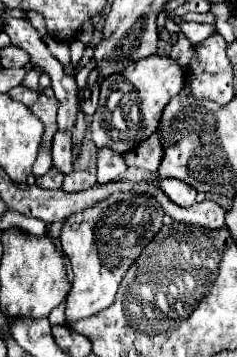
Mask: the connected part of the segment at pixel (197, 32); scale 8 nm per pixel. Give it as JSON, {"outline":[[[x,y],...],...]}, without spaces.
{"outline":[[[183,22],[180,23],[180,31],[186,33],[186,37],[188,37],[188,41],[192,45],[196,45],[196,43],[204,41],[206,37],[214,35],[216,33],[216,27],[214,25],[200,25],[200,23],[196,22]]]}

